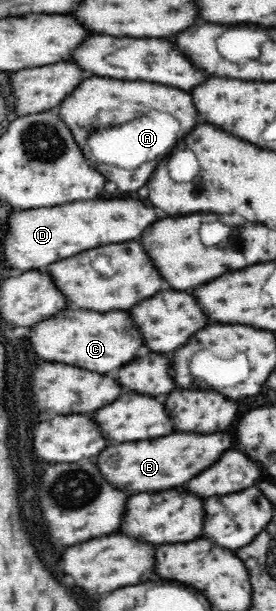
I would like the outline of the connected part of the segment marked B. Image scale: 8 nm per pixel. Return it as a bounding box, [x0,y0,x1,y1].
[97,432,234,494]

